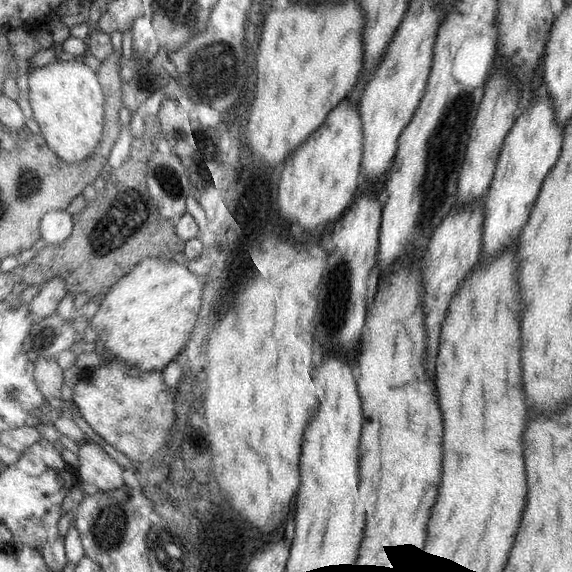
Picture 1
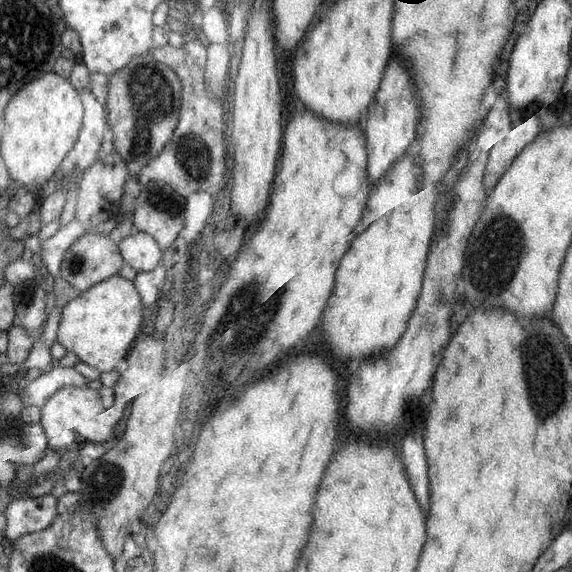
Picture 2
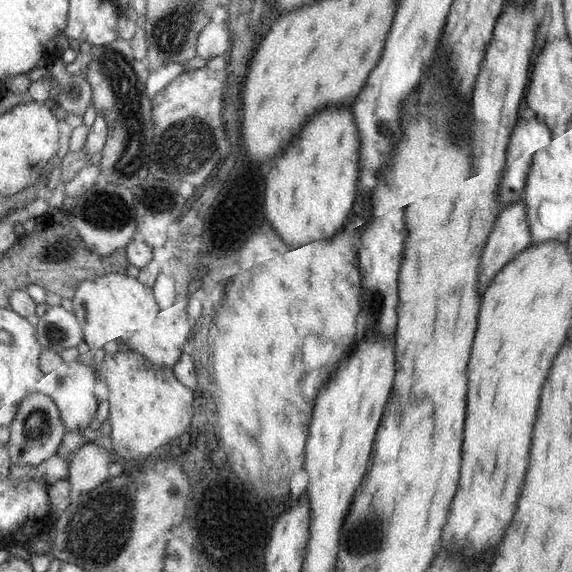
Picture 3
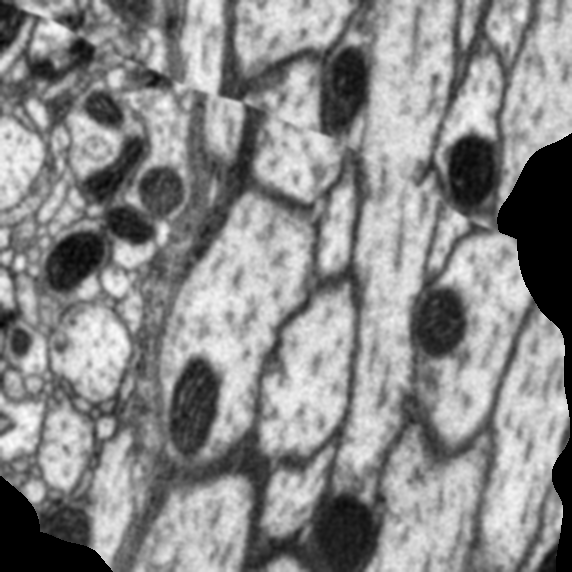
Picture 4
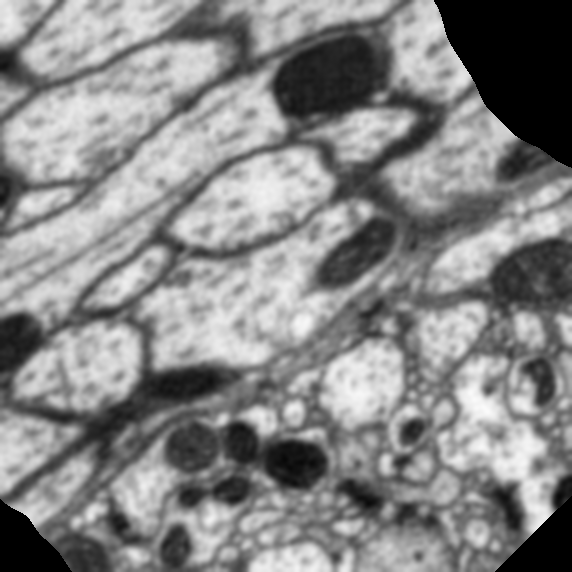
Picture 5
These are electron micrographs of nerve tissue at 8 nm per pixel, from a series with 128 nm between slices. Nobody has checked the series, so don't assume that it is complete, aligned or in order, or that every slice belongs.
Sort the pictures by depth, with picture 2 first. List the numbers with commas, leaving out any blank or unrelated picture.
2, 4, 5, 3, 1

